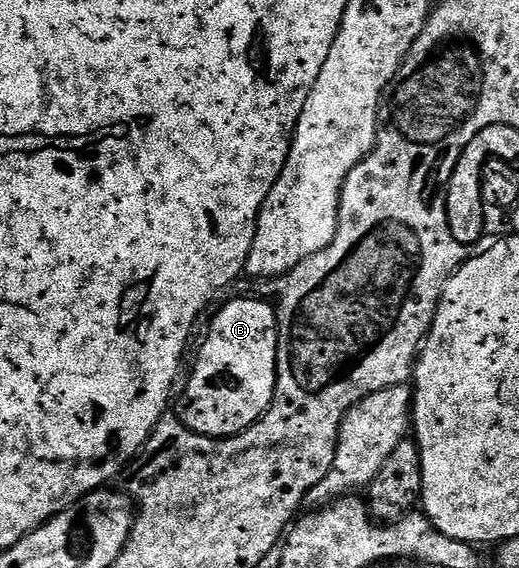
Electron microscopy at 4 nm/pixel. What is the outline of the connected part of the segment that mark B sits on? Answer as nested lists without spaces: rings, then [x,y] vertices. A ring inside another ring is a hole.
[[[233,299],[214,317],[207,335],[197,353],[191,377],[179,399],[179,422],[195,435],[224,439],[239,435],[258,423],[271,407],[276,389],[276,355],[279,348],[279,330],[274,306],[265,299]]]

